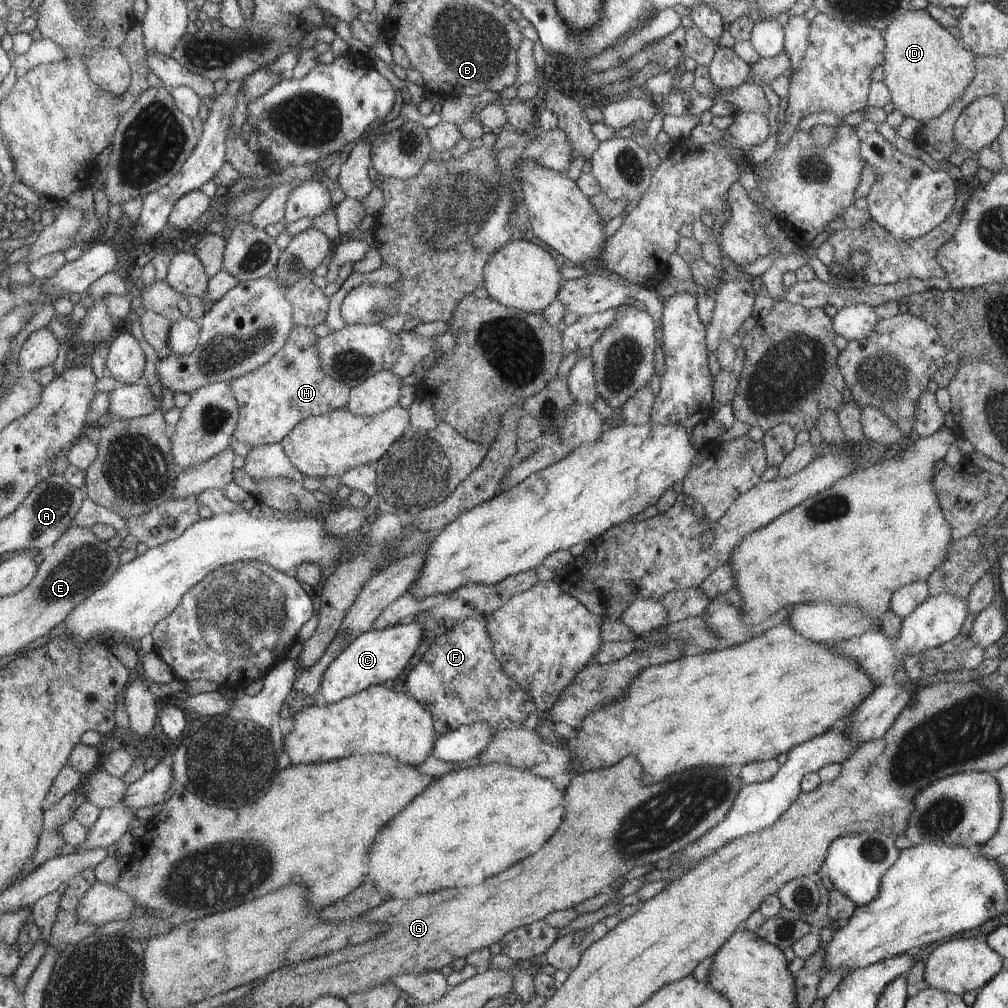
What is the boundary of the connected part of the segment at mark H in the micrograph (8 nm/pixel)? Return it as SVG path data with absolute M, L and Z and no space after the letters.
M296 326L288 341L266 364L228 382L239 410L233 439L252 447L279 443L305 418L347 406L351 386L341 379L331 380L320 366L319 337L312 327Z

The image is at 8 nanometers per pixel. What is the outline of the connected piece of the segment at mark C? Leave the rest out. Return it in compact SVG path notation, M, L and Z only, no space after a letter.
M415 622L405 625L398 624L385 629L372 628L362 636L355 638L326 669L320 688L322 698L326 703L333 703L362 693L364 689L371 686L382 685L388 680L396 680L408 666L420 642L424 640L425 632L424 624Z

